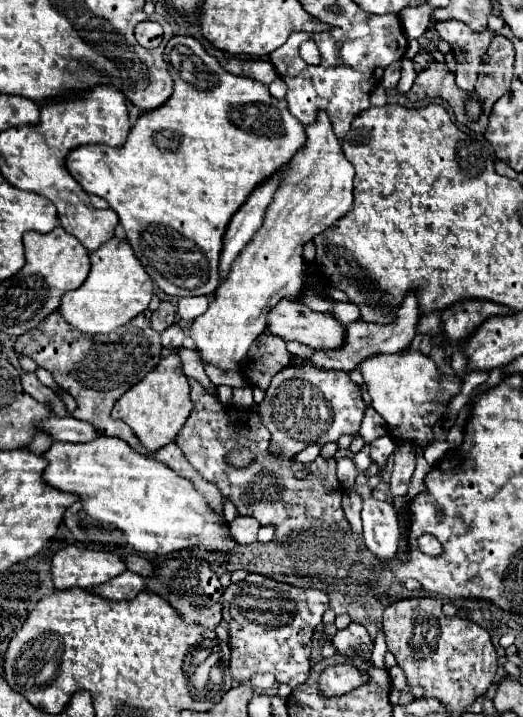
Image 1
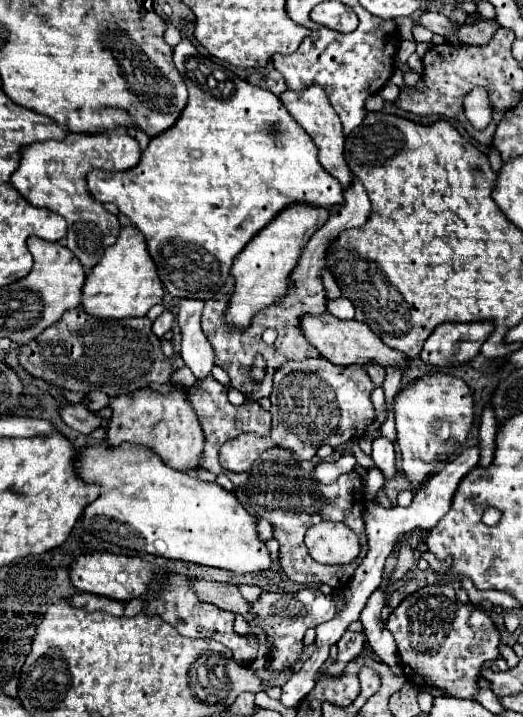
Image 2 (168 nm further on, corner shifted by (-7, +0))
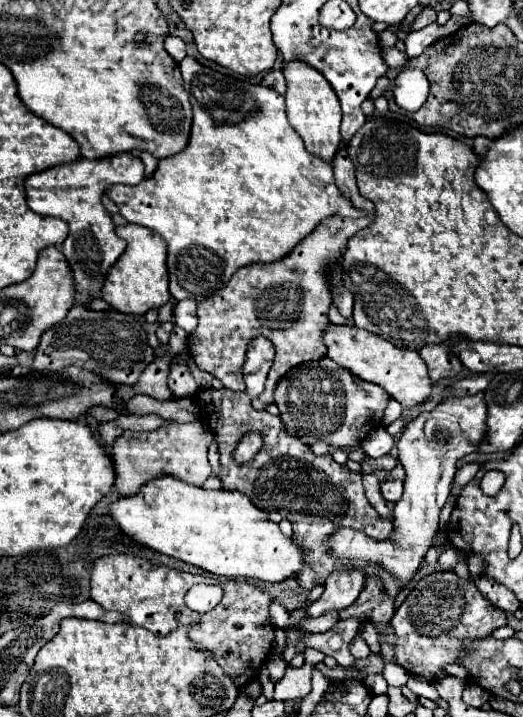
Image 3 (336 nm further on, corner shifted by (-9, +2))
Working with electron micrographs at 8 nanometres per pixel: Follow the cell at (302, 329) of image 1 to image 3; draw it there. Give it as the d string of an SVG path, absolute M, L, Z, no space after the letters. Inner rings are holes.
M329 325L323 339L329 349L329 359L347 367L353 375L361 377L363 381L379 385L389 393L389 397L399 401L403 407L421 405L431 399L433 381L429 379L427 365L419 359L419 353L403 351L387 343L385 339L379 339L379 335L371 335L363 329L357 329L355 325Z

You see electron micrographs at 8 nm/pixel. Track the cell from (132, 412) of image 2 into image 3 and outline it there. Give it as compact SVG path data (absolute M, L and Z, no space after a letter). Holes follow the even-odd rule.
M165 421L161 429L149 431L149 433L125 431L121 439L113 443L113 449L111 449L115 471L117 471L115 487L119 495L123 497L137 495L139 487L143 487L145 483L161 475L171 475L175 479L201 487L205 479L211 475L211 465L207 461L207 447L211 439L213 439L211 431L199 421L183 423L183 425L175 421Z

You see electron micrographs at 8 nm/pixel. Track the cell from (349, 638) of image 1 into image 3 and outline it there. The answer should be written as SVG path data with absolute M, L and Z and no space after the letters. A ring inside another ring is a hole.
M357 635L357 637L351 641L349 649L351 649L351 655L353 655L355 659L365 659L365 657L369 657L369 647L367 647L367 643L363 641L361 635Z

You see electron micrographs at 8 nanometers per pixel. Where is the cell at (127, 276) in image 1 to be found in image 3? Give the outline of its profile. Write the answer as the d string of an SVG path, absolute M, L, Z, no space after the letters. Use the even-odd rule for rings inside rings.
M123 225L115 227L115 233L127 241L127 251L117 259L113 271L109 271L107 283L103 285L103 299L121 313L145 315L149 309L159 309L171 299L169 275L167 275L167 243L163 237L147 227Z

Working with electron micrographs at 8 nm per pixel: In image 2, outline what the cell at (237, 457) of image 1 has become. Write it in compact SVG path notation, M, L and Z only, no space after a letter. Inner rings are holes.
M325 361L325 369L317 371L301 371L301 363L295 363L291 369L285 369L283 365L275 373L273 393L269 397L273 403L271 435L242 433L221 447L219 461L229 471L249 471L255 459L273 447L287 449L295 455L295 459L305 461L313 459L317 449L325 443L339 447L353 437L361 437L367 425L375 421L373 403L369 399L373 387L375 385L369 375L357 365L339 367L331 361Z

